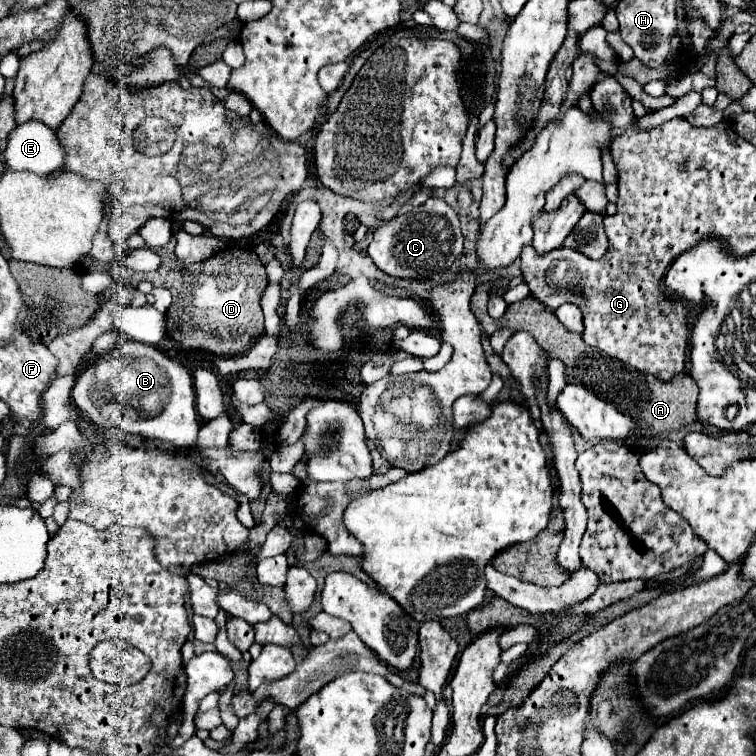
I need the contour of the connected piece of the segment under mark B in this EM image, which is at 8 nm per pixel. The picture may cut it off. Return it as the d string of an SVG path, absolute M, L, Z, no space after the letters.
M124 341L120 347L98 357L98 361L78 377L72 399L92 423L104 429L118 427L128 433L142 433L174 443L176 447L194 445L200 431L196 393L186 367L168 359L152 345L138 341Z

